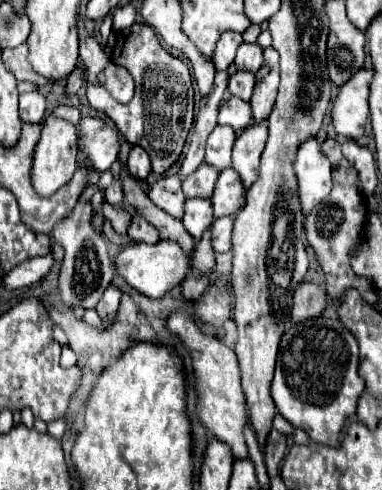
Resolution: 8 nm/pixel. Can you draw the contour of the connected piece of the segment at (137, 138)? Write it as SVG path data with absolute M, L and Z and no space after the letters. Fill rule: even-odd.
M134 23L116 35L114 61L130 71L136 83L134 99L128 105L114 101L106 89L88 87L88 101L98 111L104 111L120 129L120 133L132 143L148 151L152 171L162 175L182 153L188 131L194 119L194 89L188 65L170 55L158 41L152 27L146 23Z

